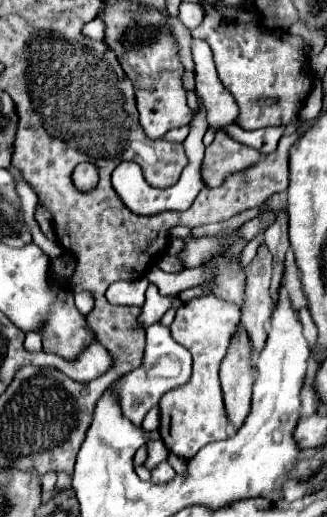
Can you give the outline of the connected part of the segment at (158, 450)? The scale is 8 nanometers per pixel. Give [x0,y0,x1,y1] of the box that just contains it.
[145,441,167,469]

